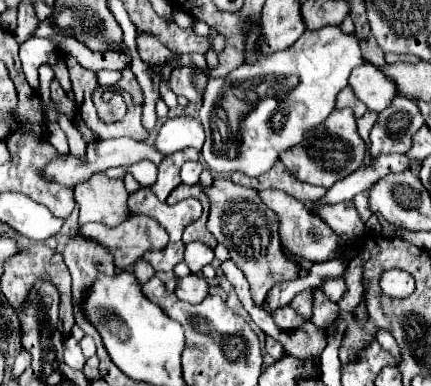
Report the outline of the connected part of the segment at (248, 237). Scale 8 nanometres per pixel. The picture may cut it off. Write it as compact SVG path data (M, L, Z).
M216 179L212 187L204 189L204 193L210 199L208 231L218 239L218 243L222 243L228 249L230 259L248 279L252 301L258 307L266 301L268 291L276 283L298 279L300 265L286 259L282 253L278 237L278 215L258 197L254 189L236 185L230 179Z

